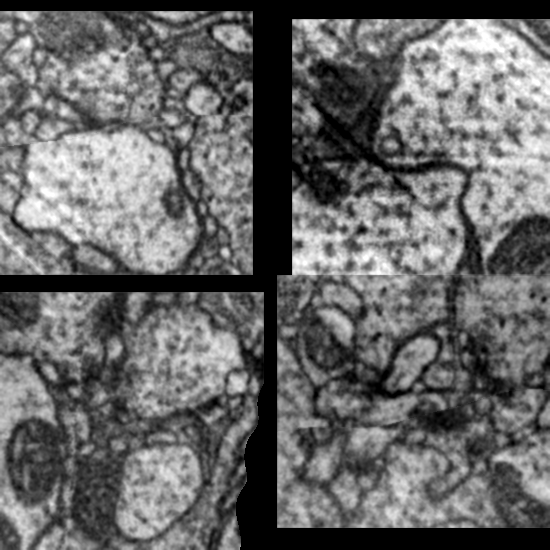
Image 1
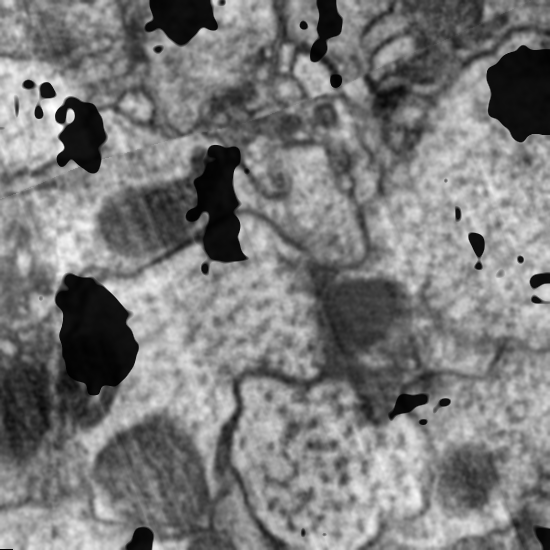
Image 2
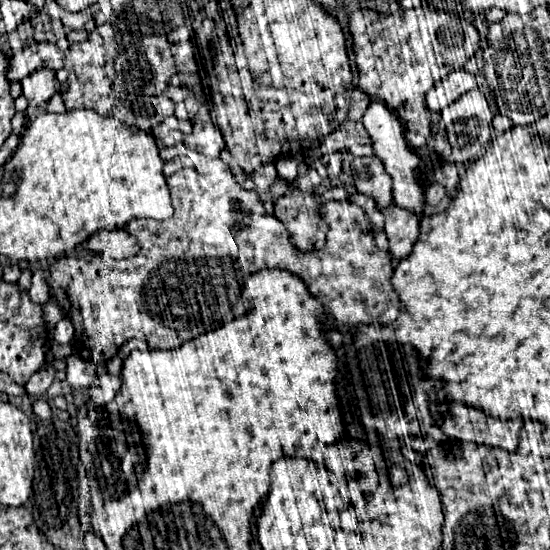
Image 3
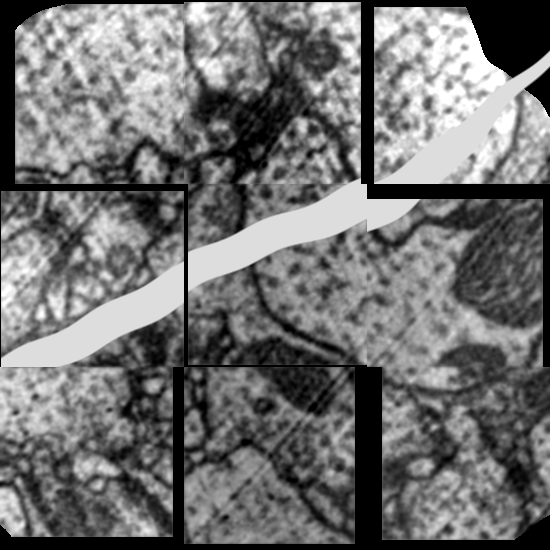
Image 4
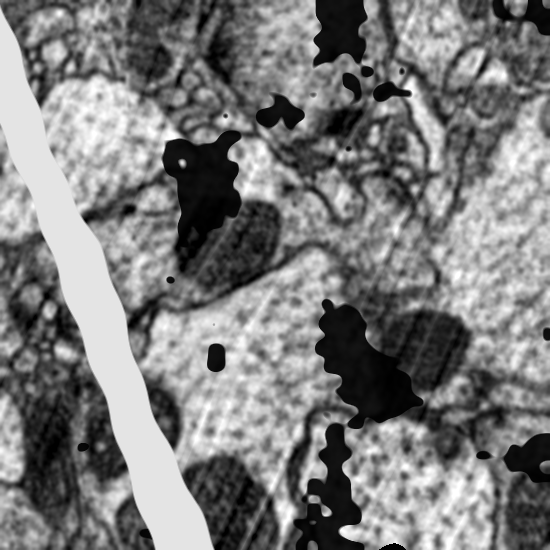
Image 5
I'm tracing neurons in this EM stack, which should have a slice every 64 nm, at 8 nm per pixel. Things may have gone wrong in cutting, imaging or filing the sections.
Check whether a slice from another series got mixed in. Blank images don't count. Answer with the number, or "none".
none

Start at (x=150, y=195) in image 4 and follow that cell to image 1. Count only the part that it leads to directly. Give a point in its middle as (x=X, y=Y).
(x=321, y=467)

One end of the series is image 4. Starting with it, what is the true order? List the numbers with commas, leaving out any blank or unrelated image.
4, 1, 2, 3, 5

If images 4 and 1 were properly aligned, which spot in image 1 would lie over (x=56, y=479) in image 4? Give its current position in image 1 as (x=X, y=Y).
(x=17, y=22)

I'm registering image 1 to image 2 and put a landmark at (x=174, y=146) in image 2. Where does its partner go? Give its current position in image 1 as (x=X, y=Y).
(x=540, y=462)

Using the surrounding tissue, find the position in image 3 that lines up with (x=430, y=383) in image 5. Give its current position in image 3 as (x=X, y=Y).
(x=384, y=413)

